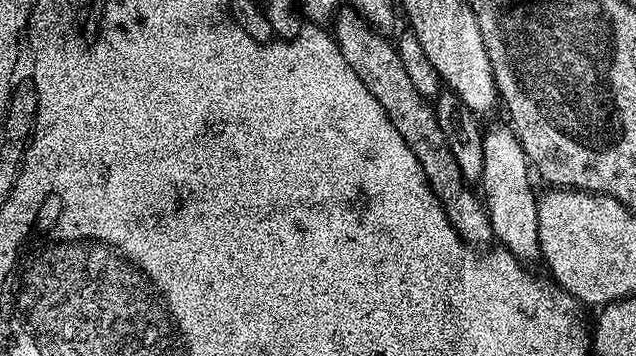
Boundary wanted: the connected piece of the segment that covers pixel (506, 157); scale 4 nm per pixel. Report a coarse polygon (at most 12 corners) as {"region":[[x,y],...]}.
{"region":[[510,126],[482,132],[492,236],[540,258],[533,168]]}

